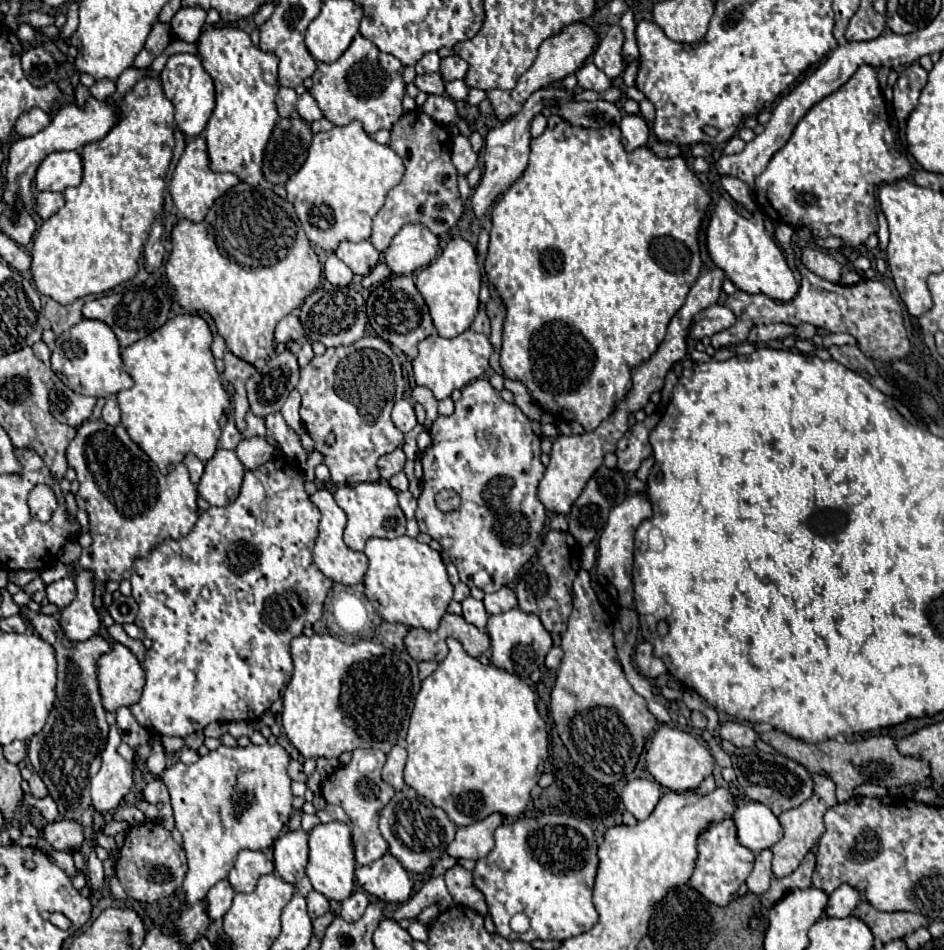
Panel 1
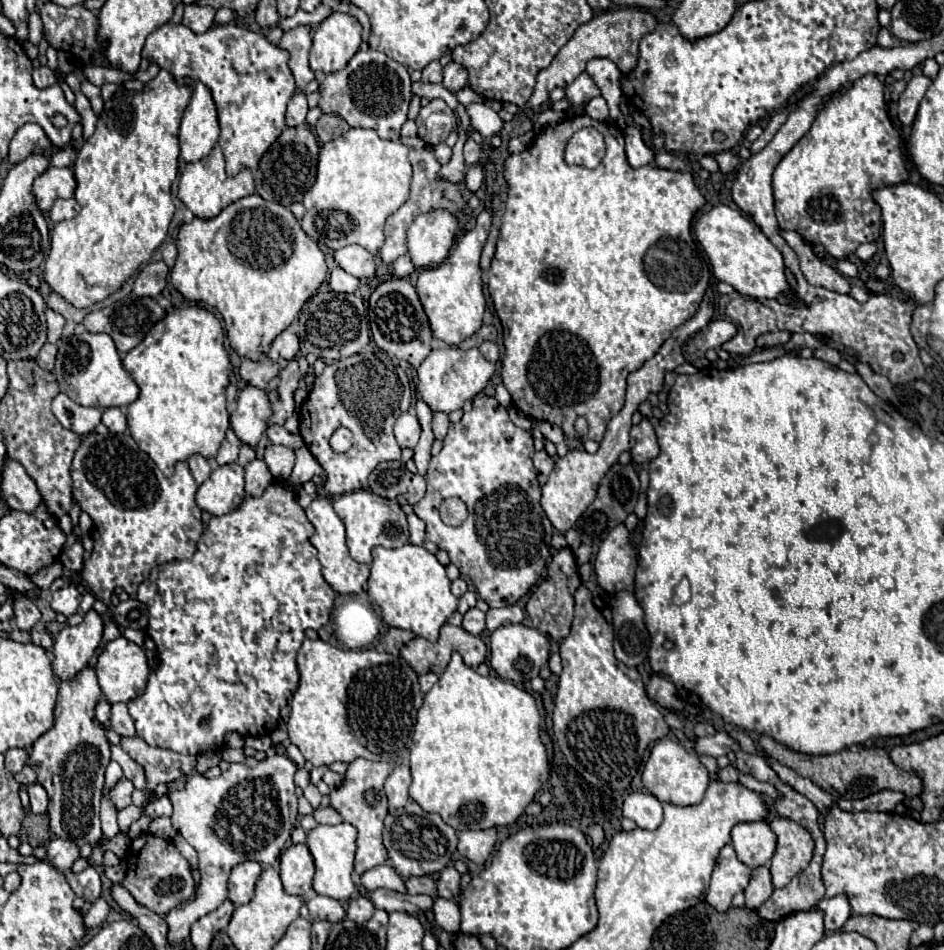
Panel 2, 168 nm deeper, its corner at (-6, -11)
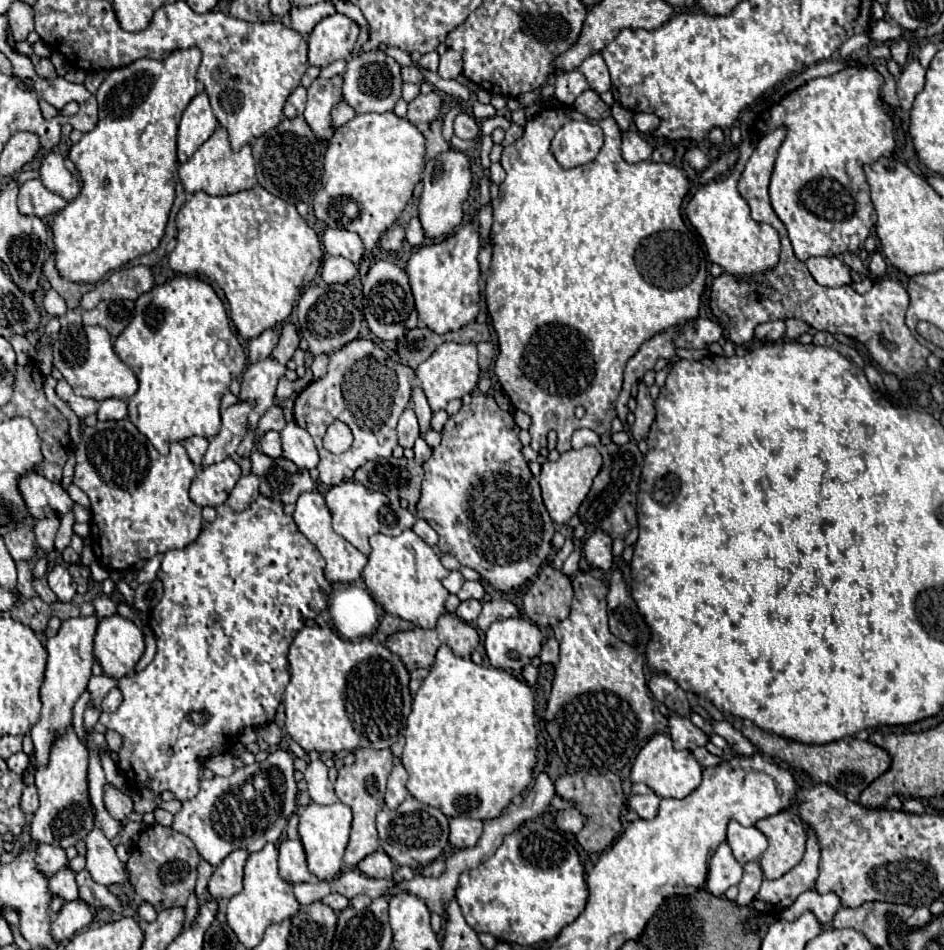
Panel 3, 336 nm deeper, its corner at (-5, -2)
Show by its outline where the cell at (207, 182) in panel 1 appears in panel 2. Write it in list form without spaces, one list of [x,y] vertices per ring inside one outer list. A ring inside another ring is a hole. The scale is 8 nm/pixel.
[[[214,147],[206,157],[202,157],[196,163],[188,163],[184,171],[180,173],[180,189],[178,189],[178,199],[200,219],[212,219],[216,217],[226,205],[252,195],[254,193],[254,179],[250,169],[240,171],[234,179],[226,175],[224,171],[224,157],[220,147]]]

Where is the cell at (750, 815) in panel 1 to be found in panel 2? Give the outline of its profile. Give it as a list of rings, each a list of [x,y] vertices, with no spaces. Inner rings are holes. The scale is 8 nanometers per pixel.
[[[752,821],[752,823],[738,823],[732,829],[732,845],[736,849],[738,859],[754,869],[770,863],[778,839],[770,829],[768,821]]]

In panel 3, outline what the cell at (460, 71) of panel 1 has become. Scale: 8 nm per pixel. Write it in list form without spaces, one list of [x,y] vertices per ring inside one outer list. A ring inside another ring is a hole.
[[[447,48],[447,52],[439,60],[439,76],[449,80],[449,78],[457,78],[461,72],[463,72],[461,54],[451,50],[451,48]]]

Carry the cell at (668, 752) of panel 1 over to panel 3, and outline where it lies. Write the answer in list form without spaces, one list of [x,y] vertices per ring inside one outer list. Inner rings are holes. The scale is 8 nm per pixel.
[[[655,734],[635,758],[631,782],[647,784],[659,798],[685,798],[701,784],[701,766],[689,750],[675,750],[667,734]]]

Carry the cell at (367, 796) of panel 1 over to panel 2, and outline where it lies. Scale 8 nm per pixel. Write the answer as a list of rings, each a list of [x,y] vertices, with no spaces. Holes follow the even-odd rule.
[[[366,759],[352,761],[348,765],[344,783],[330,793],[330,805],[342,815],[346,823],[358,829],[358,839],[356,839],[358,849],[356,849],[356,861],[354,861],[354,869],[358,875],[362,875],[364,871],[372,867],[384,865],[388,861],[388,853],[382,843],[382,827],[388,815],[388,799],[384,793],[384,781],[392,773],[392,769],[394,769],[394,763],[390,761],[386,763],[374,763]]]

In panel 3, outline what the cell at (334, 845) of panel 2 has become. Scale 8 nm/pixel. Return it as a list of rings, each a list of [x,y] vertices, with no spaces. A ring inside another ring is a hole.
[[[311,802],[299,808],[299,838],[305,848],[307,866],[319,880],[331,880],[339,876],[343,852],[349,840],[349,828],[351,828],[351,808],[343,802],[335,802],[327,806]]]

